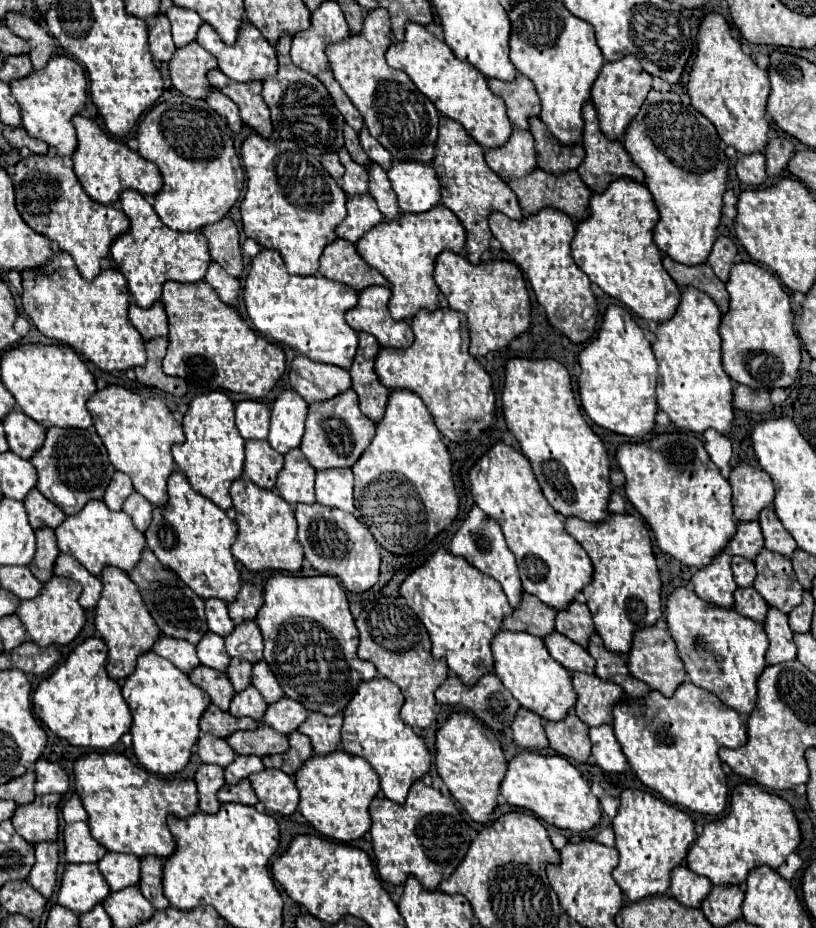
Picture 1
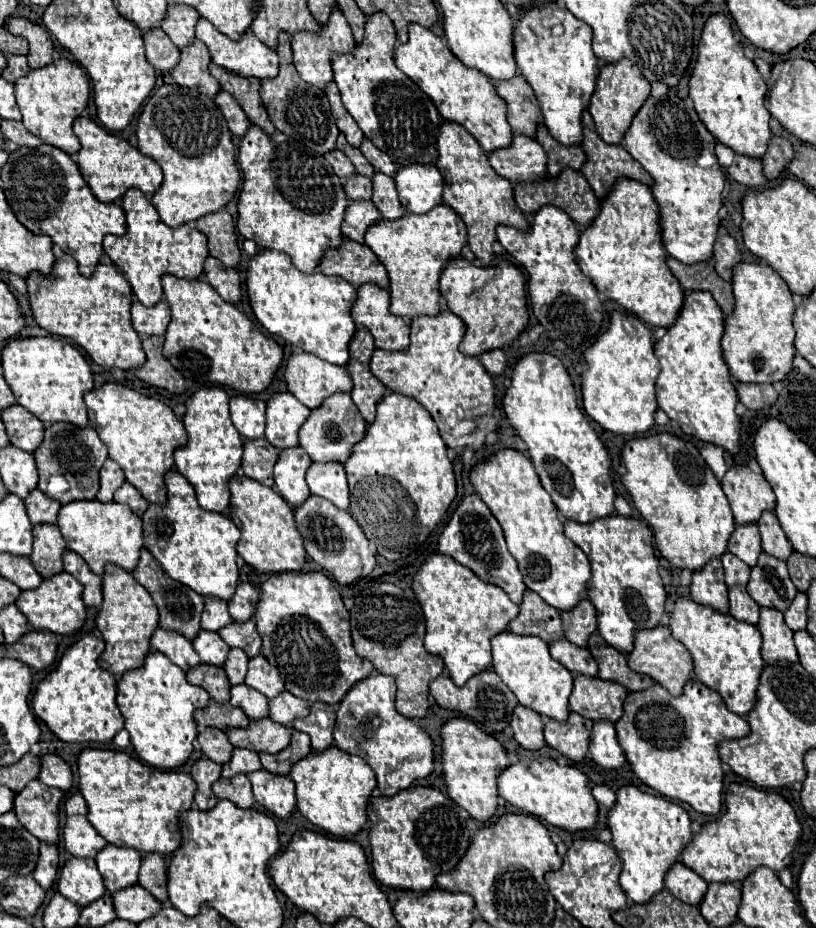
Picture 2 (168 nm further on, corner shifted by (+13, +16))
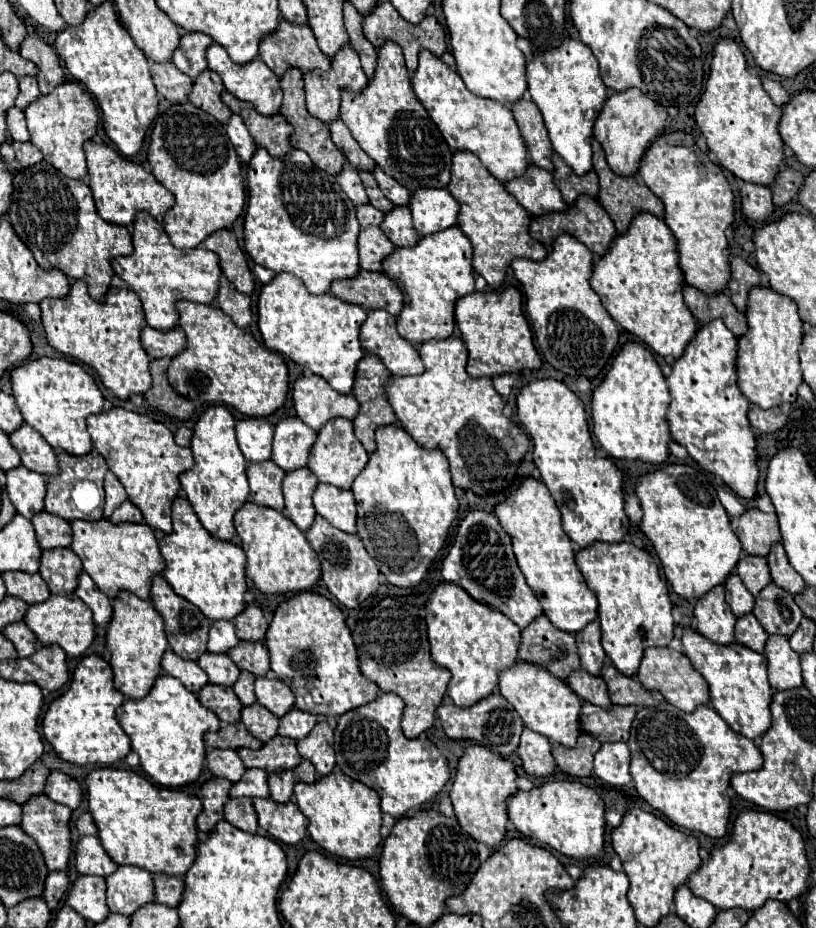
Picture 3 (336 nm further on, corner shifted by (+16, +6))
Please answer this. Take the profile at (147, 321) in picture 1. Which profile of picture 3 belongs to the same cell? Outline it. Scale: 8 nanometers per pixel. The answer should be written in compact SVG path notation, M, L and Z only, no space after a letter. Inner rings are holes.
M144 326L144 332L140 332L140 342L150 358L162 358L162 356L172 358L186 346L184 332L180 328L156 330L156 328Z

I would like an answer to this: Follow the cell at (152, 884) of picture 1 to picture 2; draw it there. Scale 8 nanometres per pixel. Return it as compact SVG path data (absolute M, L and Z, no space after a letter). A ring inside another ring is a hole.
M143 854L143 864L139 872L139 884L149 890L157 900L167 902L167 862L161 854Z

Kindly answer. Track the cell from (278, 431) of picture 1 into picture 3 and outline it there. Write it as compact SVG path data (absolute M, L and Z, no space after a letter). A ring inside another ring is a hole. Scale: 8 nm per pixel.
M282 418L274 426L272 460L284 470L292 472L306 466L308 452L316 440L316 430L300 422L300 418Z

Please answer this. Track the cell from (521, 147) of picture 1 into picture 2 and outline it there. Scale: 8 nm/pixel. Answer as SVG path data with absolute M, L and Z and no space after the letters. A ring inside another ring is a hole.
M517 134L513 148L503 148L489 154L493 170L509 182L535 182L547 176L547 154L537 140Z

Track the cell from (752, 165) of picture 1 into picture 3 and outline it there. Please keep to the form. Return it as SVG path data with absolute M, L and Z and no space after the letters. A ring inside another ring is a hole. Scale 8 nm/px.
M744 182L744 186L740 188L740 198L746 216L750 216L752 220L762 222L772 214L772 192L768 186Z

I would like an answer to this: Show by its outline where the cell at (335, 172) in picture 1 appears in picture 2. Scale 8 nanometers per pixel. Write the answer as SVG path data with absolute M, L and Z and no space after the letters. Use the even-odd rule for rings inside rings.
M333 150L333 152L325 154L325 160L333 166L333 170L339 178L351 178L351 176L357 174L355 166L351 164L351 160L341 150Z

